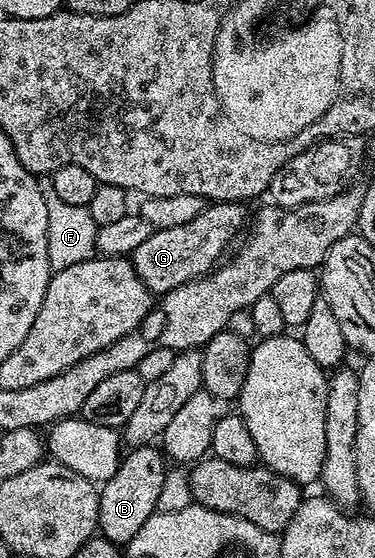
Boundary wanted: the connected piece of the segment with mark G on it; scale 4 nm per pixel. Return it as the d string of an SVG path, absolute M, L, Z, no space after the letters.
M210 202L203 209L203 213L195 217L195 221L187 221L187 225L178 225L175 229L153 231L151 237L131 254L135 273L139 273L143 285L147 285L147 289L157 297L166 295L179 285L187 285L192 279L209 274L222 262L221 254L230 250L229 242L237 234L242 234L247 223L245 209L245 203Z

